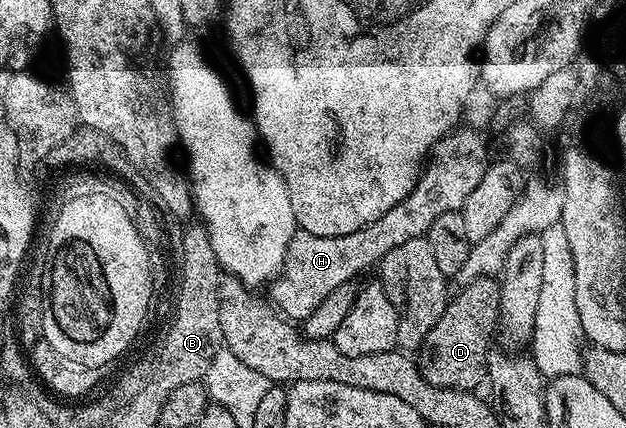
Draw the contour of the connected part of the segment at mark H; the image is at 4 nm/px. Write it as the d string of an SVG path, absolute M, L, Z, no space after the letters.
M454 128L428 150L423 172L415 187L391 211L379 219L367 223L359 231L347 235L324 237L298 228L294 233L285 255L285 268L273 278L268 286L272 304L288 320L302 323L318 307L331 291L357 279L364 269L380 266L381 260L395 247L407 243L407 239L424 237L431 223L447 211L460 211L467 203L467 195L479 187L485 170L491 164L485 137L477 129Z

